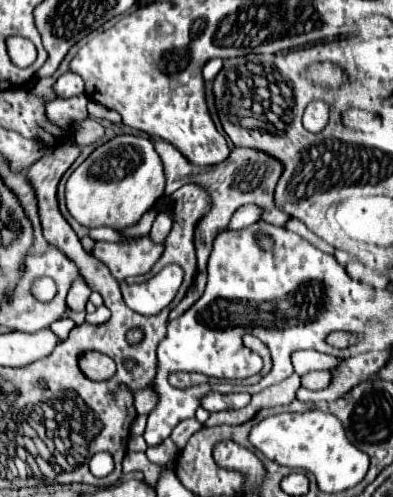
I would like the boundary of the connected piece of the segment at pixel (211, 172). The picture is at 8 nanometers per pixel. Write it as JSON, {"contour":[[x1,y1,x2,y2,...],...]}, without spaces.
{"contour":[[152,140,152,144,154,144,154,148,156,148,156,152,158,152,158,156,162,158,162,164,164,164,166,192,174,192,174,190,182,188,184,184,196,184,210,194,210,200,212,200,210,212,198,222,198,228,206,228,206,230,204,230,204,234,194,234,194,246,196,246,196,252,198,252,198,260,208,260,208,252,211,253,218,231,222,231,228,225,234,212,240,206,244,206,244,202,256,202,256,206,260,206,264,210,262,220,268,222,268,224,284,226,284,222,288,220,288,214,280,212,274,206,274,186,276,186,276,182,282,174,282,166,280,166,278,160,266,156,264,152,234,148,230,152,228,160,224,160,224,162,212,166,212,168,200,168,200,166,186,162,184,156,178,150,168,146,168,142]]}

